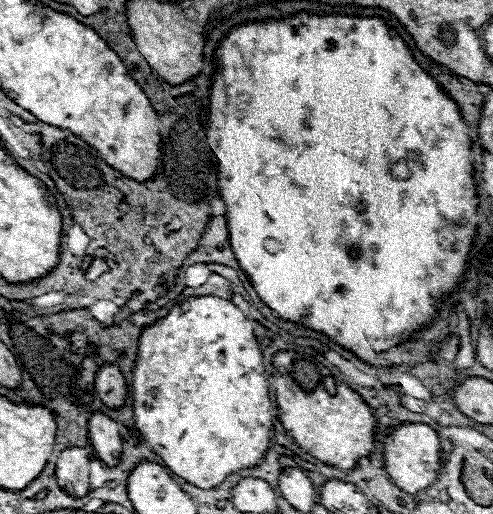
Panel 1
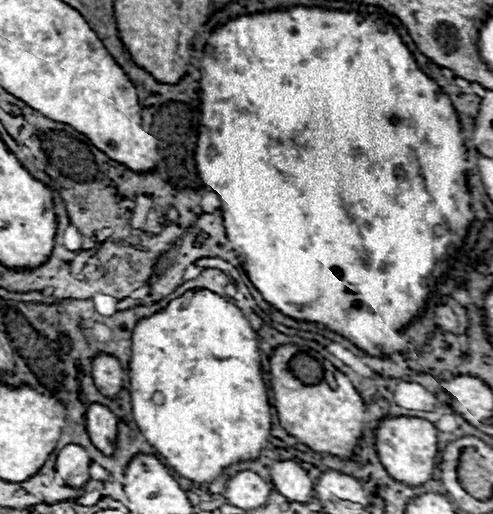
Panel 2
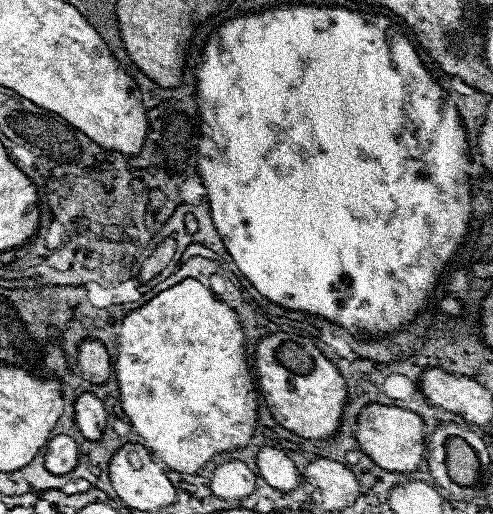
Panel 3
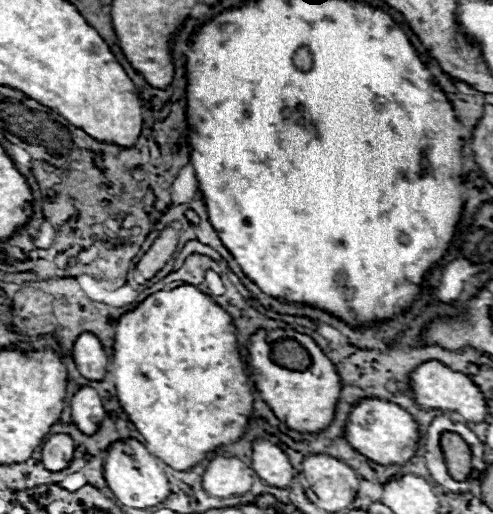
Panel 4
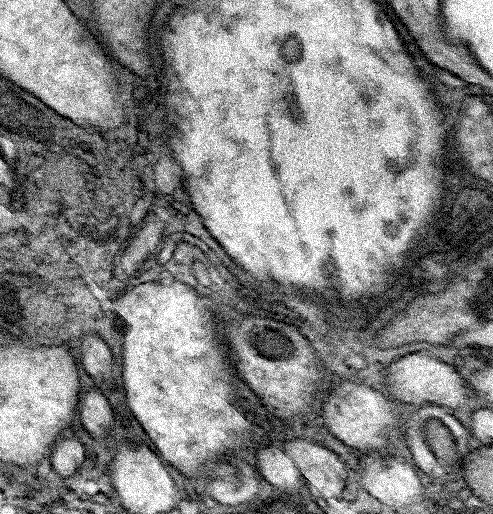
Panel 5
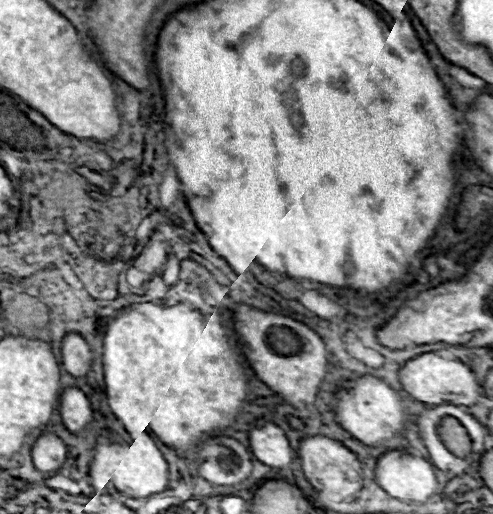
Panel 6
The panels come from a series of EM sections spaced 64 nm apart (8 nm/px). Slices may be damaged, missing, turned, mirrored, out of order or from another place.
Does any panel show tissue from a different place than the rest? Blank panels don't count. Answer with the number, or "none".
none

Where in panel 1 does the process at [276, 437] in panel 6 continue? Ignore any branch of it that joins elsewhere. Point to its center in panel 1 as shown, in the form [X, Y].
[296, 488]

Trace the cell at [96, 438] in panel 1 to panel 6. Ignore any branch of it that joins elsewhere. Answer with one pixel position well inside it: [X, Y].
[76, 410]

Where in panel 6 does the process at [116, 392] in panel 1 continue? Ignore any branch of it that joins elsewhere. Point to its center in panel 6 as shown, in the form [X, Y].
[76, 357]

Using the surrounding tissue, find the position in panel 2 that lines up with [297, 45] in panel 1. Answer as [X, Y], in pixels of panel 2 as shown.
[296, 47]

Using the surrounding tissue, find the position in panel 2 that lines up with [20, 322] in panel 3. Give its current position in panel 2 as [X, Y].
[28, 329]

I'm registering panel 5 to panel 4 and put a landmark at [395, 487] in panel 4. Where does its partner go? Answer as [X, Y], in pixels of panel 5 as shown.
[383, 478]

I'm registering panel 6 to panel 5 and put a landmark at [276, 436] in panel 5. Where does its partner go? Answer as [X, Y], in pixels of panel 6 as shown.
[294, 435]

